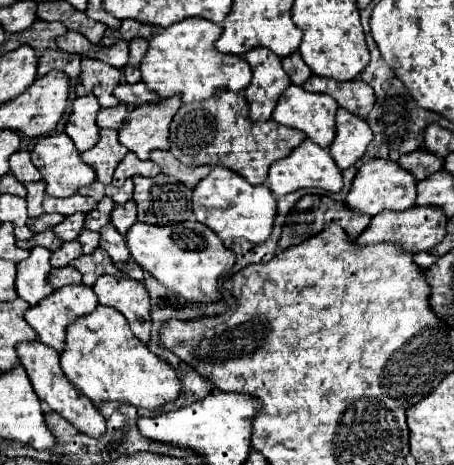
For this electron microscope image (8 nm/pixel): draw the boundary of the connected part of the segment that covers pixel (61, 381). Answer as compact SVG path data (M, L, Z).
M23 341L17 344L17 356L23 364L23 368L27 370L27 376L35 388L35 394L39 396L39 400L43 400L51 410L55 410L57 414L61 414L67 422L71 422L77 430L87 432L93 438L99 438L105 434L105 420L99 414L97 406L91 404L91 400L87 400L87 396L79 396L79 392L75 392L75 388L71 388L71 382L67 380L67 376L63 376L61 364L59 364L59 352L53 350L45 344L35 341Z

